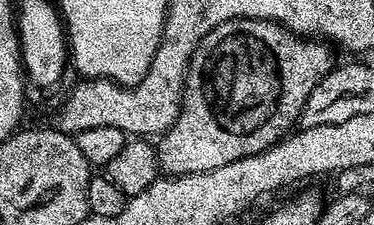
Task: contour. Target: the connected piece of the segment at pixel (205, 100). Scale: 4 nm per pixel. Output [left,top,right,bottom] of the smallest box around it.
[157,20,335,176]

